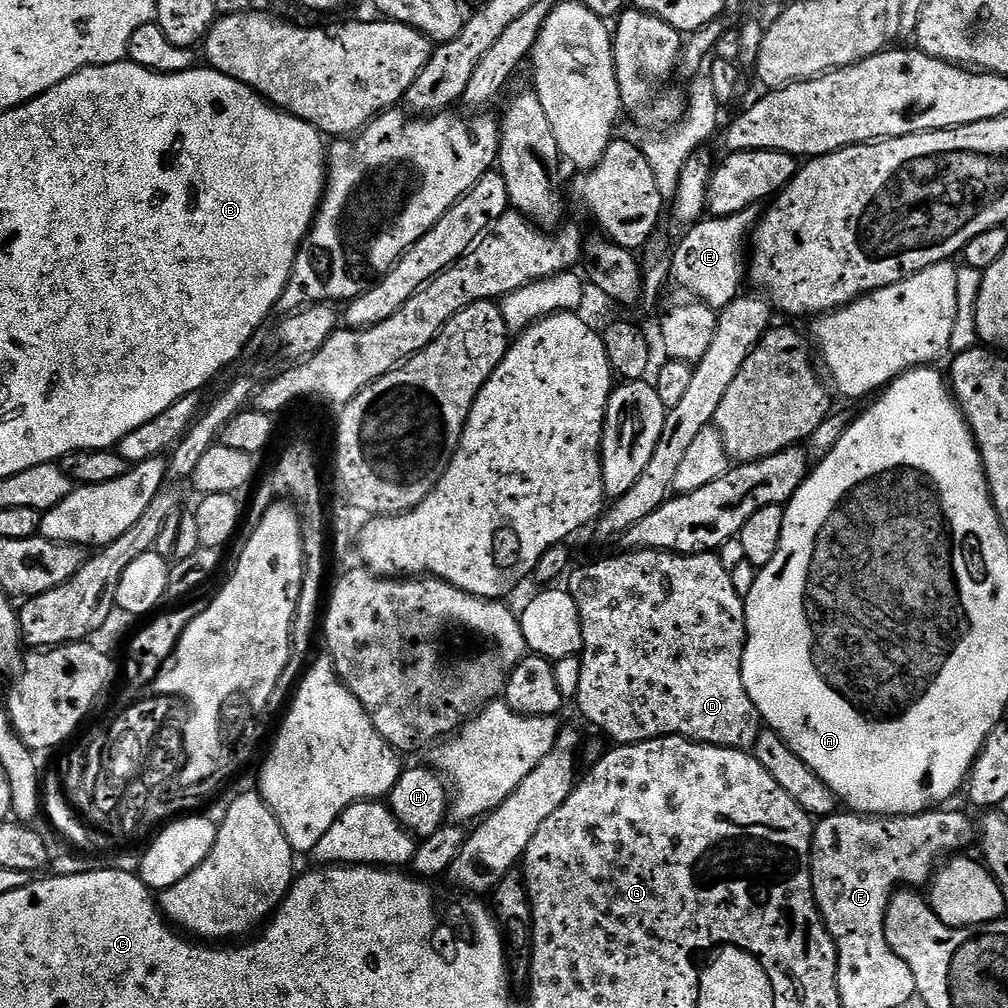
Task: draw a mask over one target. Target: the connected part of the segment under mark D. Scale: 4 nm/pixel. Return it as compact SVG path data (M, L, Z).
M653 548L624 550L621 556L608 556L605 560L596 560L585 568L573 571L567 577L567 591L571 592L578 606L580 625L582 626L582 678L578 682L578 690L574 703L580 712L596 728L601 728L617 745L637 744L643 740L658 740L662 736L684 736L702 744L717 744L723 748L755 749L756 739L762 731L760 712L754 706L750 694L746 694L746 686L742 682L742 658L744 642L748 638L748 628L744 625L744 601L731 581L729 565L719 560L716 552L695 552L693 556L681 556L679 552L659 552Z

